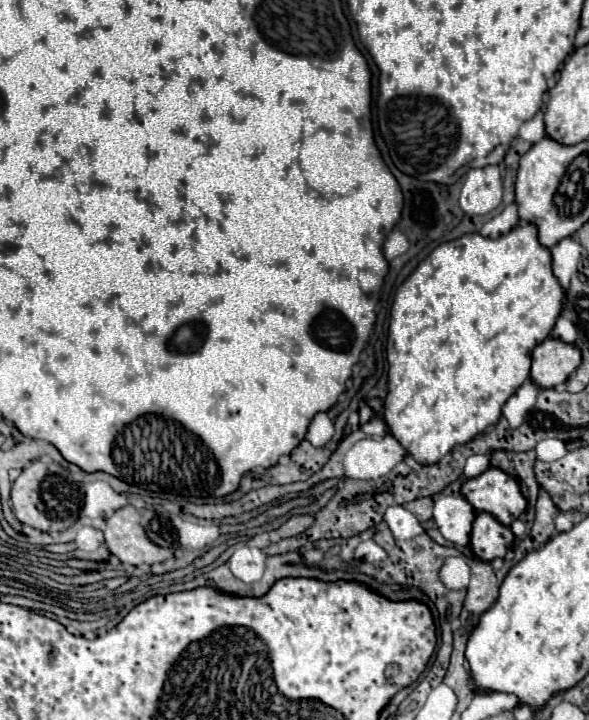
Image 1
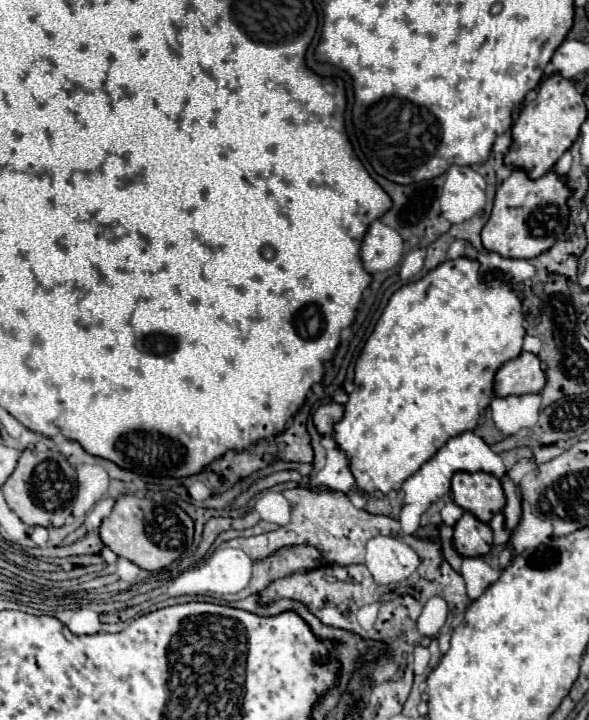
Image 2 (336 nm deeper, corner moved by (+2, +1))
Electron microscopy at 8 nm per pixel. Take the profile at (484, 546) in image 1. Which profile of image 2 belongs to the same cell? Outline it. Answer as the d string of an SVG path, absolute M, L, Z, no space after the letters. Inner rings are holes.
M463 514L453 526L453 546L461 556L485 556L493 546L489 524L479 522L473 514Z

